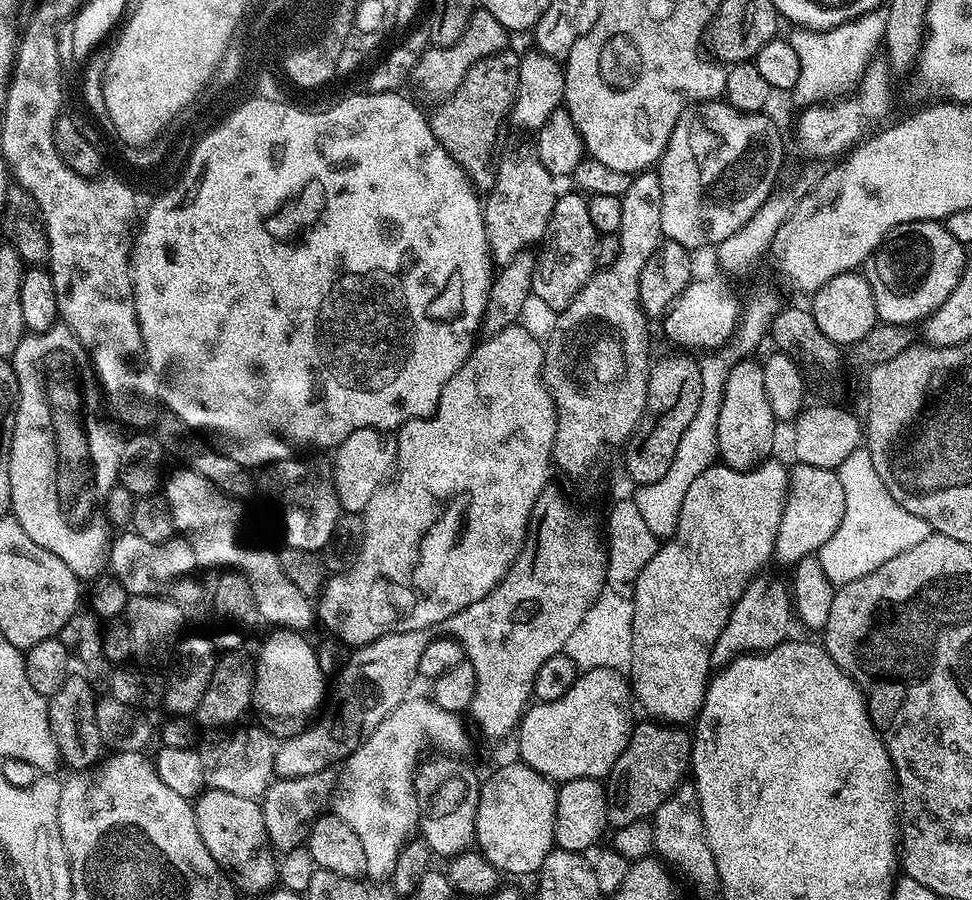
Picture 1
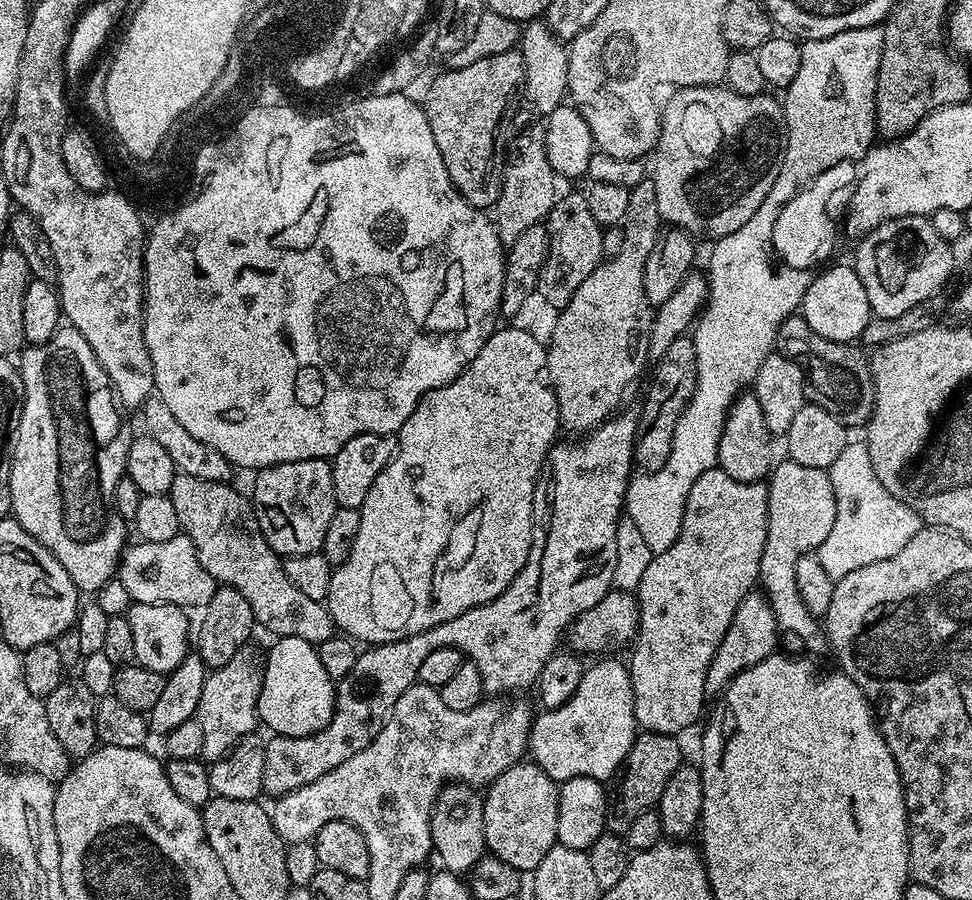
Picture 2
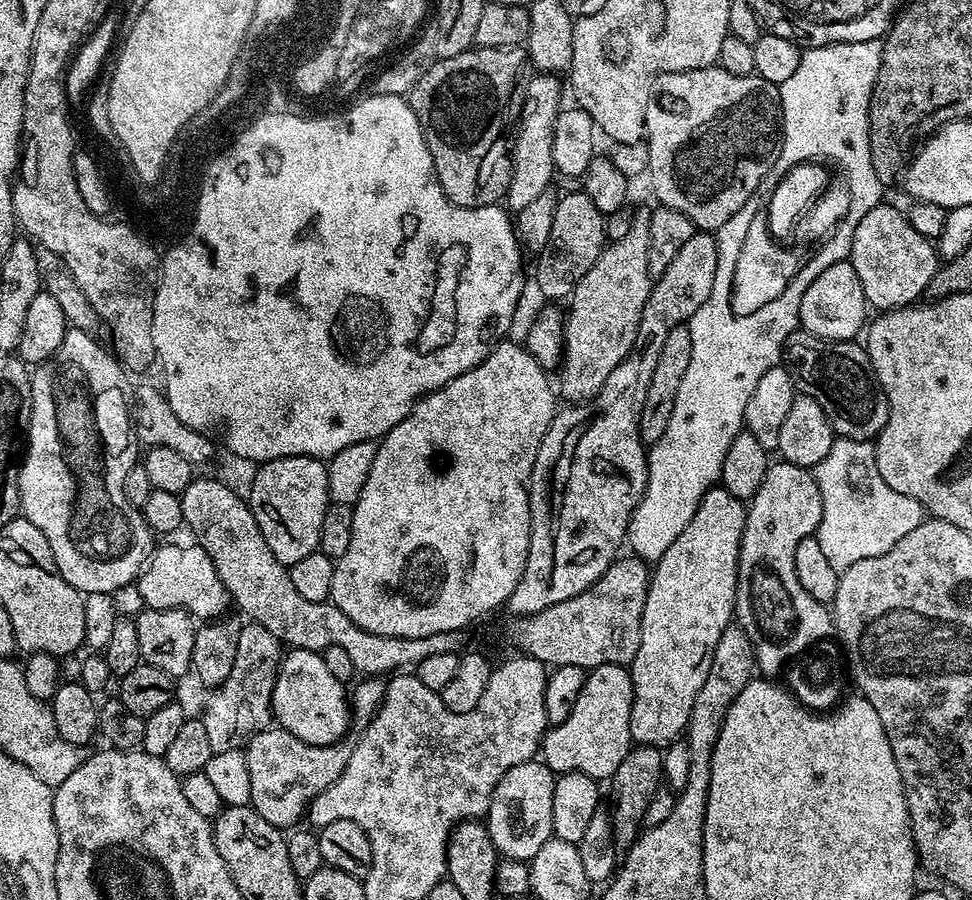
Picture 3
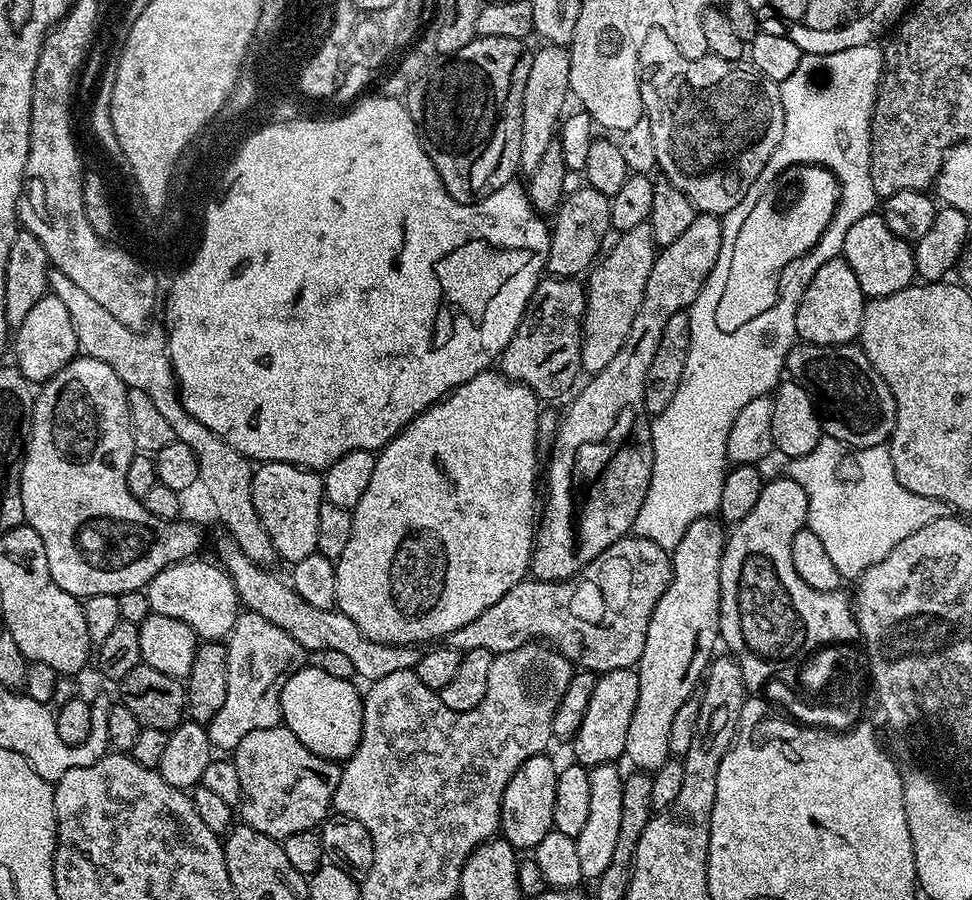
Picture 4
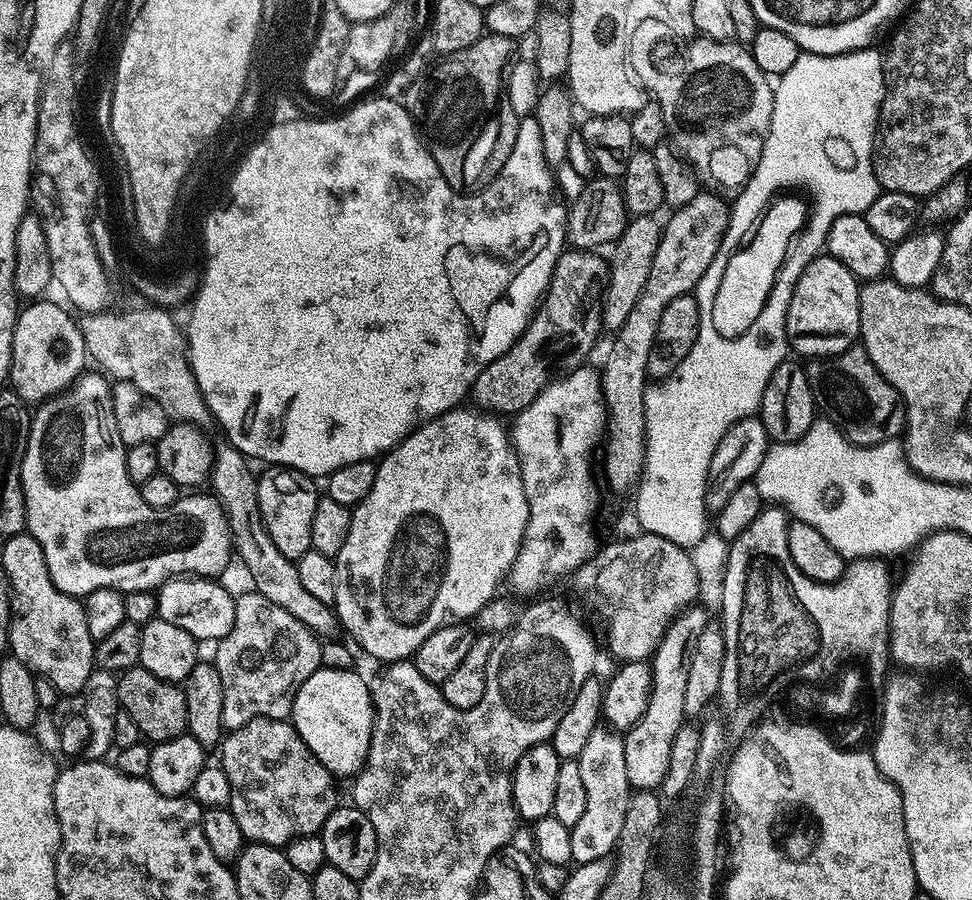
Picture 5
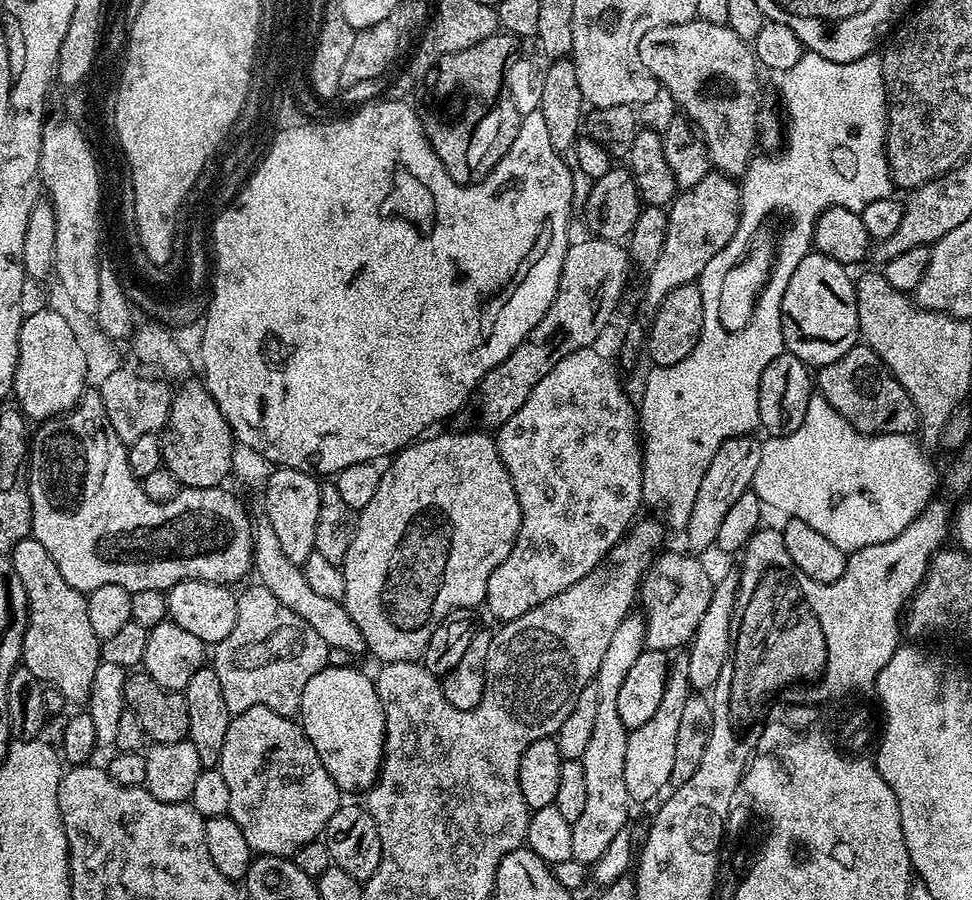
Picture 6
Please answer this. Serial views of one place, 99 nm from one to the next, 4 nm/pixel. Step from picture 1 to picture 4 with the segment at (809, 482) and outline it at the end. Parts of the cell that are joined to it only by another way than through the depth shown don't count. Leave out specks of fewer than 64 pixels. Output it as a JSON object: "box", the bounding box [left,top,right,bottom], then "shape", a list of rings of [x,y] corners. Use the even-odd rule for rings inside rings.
{"box":[720,474,857,690],"shape":[[[780,474],[777,480],[769,479],[765,483],[762,494],[758,494],[758,503],[754,506],[754,510],[750,510],[750,514],[746,514],[746,518],[742,518],[742,522],[731,525],[730,531],[727,533],[724,542],[724,553],[720,559],[720,640],[725,644],[727,651],[738,662],[738,666],[742,672],[744,684],[749,690],[756,688],[763,689],[787,664],[795,665],[797,662],[803,661],[805,658],[817,652],[819,648],[825,644],[839,644],[841,642],[852,642],[857,639],[856,617],[854,615],[854,604],[851,599],[848,600],[843,596],[843,591],[823,592],[822,590],[814,590],[810,586],[806,586],[806,582],[802,582],[802,578],[798,578],[798,570],[794,570],[794,562],[790,558],[790,542],[794,542],[794,534],[798,534],[798,530],[802,530],[808,523],[808,499],[806,498],[806,490],[802,490],[802,486],[798,486],[798,482],[794,482],[786,474]]]}

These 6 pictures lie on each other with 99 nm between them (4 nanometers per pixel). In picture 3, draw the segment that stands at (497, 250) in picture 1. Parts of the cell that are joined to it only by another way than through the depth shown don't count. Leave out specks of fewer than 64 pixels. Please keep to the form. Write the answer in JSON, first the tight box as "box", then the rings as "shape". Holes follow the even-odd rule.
{"box":[508,74,562,210],"shape":[[[536,74],[524,88],[524,105],[520,108],[520,125],[516,128],[516,145],[512,148],[512,181],[508,184],[508,204],[512,210],[534,202],[538,194],[549,191],[554,180],[554,122],[562,110],[560,80],[556,74]]]}

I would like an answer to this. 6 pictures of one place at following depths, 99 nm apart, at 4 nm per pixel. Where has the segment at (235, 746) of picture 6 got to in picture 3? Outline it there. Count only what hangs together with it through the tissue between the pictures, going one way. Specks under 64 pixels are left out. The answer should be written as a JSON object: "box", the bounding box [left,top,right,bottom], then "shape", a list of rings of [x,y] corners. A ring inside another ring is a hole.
{"box":[244,726,353,830],"shape":[[[279,726],[255,732],[244,748],[246,766],[250,766],[251,808],[281,830],[299,825],[296,823],[305,819],[314,798],[338,782],[342,770],[346,770],[346,762],[350,762],[352,746],[353,741],[348,738],[326,746],[303,744]]]}

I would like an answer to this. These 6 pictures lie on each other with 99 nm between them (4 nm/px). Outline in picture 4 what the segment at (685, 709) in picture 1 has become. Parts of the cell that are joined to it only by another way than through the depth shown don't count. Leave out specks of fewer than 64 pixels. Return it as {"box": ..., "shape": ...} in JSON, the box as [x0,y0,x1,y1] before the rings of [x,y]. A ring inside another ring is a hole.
{"box":[624,518,725,774],"shape":[[[705,518],[694,522],[690,530],[686,530],[682,542],[678,542],[671,553],[672,581],[662,598],[658,598],[658,606],[654,606],[654,614],[646,630],[646,646],[636,672],[638,702],[634,706],[634,718],[630,718],[624,747],[624,756],[633,764],[633,769],[651,774],[669,760],[670,726],[674,722],[674,714],[678,714],[678,709],[687,700],[693,699],[708,665],[714,659],[712,647],[720,640],[720,559],[725,539],[725,525],[719,519]]]}

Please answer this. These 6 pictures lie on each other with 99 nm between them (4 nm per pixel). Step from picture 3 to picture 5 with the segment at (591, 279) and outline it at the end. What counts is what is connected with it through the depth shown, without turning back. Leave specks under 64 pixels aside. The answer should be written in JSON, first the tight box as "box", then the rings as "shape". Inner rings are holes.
{"box":[600,215,662,330],"shape":[[[655,215],[631,217],[620,237],[614,242],[600,310],[605,329],[615,330],[622,326],[622,322],[626,322],[630,310],[634,310],[634,302],[638,302],[646,286],[646,278],[650,278],[650,266],[654,266],[654,254],[658,254],[658,242],[662,231],[661,221],[658,222],[656,219]]]}

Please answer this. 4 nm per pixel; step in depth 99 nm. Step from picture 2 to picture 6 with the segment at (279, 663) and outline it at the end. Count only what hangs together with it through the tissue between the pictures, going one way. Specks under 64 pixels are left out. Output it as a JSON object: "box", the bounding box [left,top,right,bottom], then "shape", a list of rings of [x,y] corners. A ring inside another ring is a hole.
{"box":[298,666,384,793],"shape":[[[326,666],[314,674],[314,678],[306,682],[306,690],[302,690],[298,723],[304,729],[306,738],[310,738],[314,750],[318,750],[322,766],[326,766],[330,778],[334,778],[341,793],[356,792],[359,788],[367,790],[376,783],[376,777],[380,774],[380,761],[384,759],[384,711],[371,675],[359,672],[356,666]]]}

